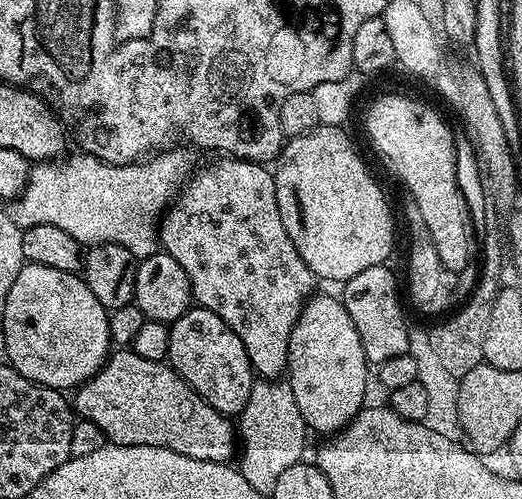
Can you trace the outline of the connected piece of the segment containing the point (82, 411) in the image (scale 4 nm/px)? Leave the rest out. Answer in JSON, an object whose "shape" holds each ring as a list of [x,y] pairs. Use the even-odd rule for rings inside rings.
{"shape":[[[118,349],[107,358],[105,365],[81,387],[77,388],[72,395],[72,406],[76,412],[78,419],[87,419],[92,421],[92,425],[100,425],[100,429],[105,433],[107,440],[111,443],[119,443],[120,445],[152,445],[153,447],[163,447],[164,449],[172,449],[176,453],[180,453],[184,457],[196,457],[196,461],[216,461],[217,463],[230,463],[233,455],[236,455],[236,427],[227,416],[220,414],[216,409],[212,409],[212,405],[208,405],[208,401],[204,401],[204,397],[200,397],[191,389],[180,376],[178,376],[173,367],[165,362],[157,363],[156,361],[148,361],[144,357],[140,357],[132,349]]]}

